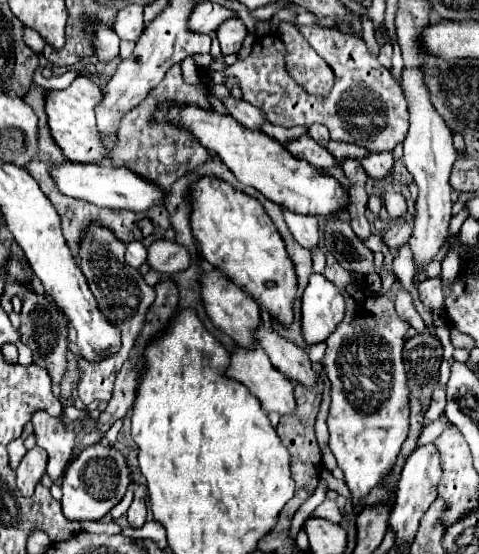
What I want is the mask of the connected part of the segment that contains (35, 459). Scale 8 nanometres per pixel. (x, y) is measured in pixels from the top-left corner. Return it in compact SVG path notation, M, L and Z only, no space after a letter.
M38 446L26 452L20 466L16 468L16 484L18 484L18 490L22 492L22 496L34 494L34 486L40 482L40 478L46 472L46 460L48 460L46 450L42 450Z

